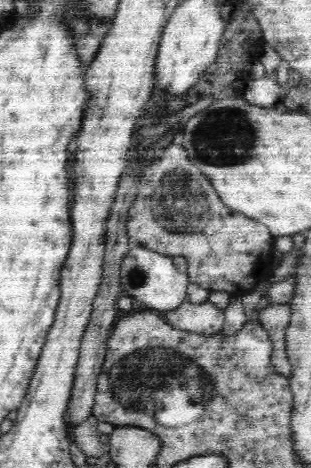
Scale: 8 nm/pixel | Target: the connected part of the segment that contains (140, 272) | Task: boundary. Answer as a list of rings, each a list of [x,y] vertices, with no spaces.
[[[133,246],[123,258],[120,268],[120,286],[123,294],[137,298],[148,307],[160,311],[175,310],[187,298],[187,288],[190,284],[188,273],[180,272],[173,264],[173,259],[145,247]]]

